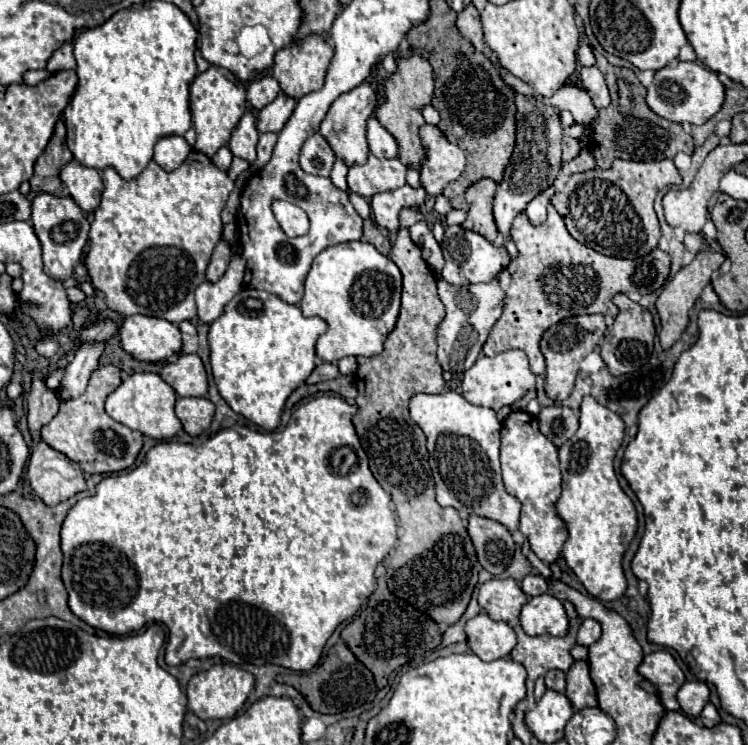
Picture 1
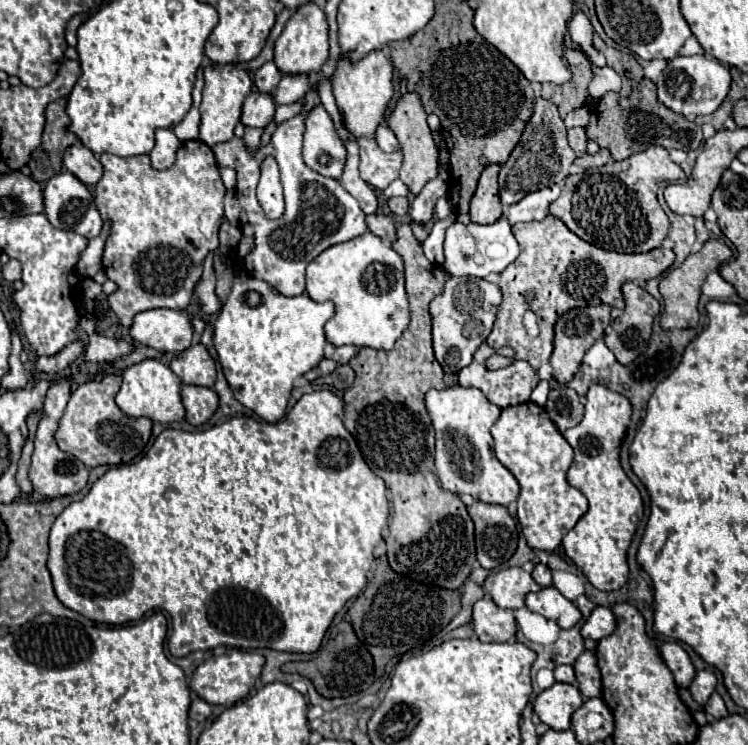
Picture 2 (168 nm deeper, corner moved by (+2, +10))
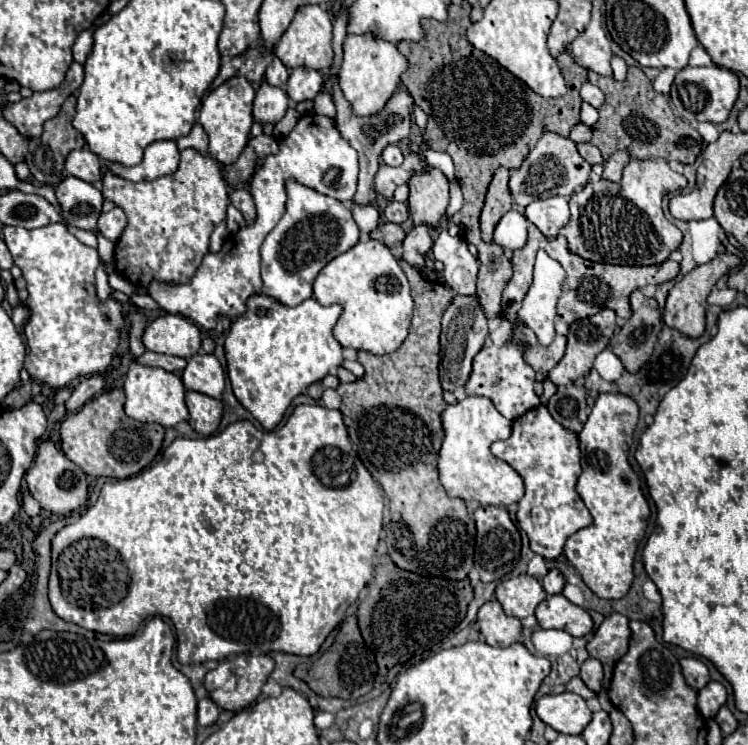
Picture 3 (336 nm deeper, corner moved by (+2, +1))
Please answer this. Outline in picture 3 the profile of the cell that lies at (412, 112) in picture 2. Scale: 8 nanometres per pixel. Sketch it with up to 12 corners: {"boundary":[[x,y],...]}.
{"boundary":[[438,169],[410,179],[414,225],[440,227],[448,179]]}

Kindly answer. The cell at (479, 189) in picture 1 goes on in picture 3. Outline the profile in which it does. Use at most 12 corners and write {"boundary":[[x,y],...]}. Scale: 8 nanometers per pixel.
{"boundary":[[500,167],[488,187],[480,215],[482,239],[492,243],[494,227],[512,207],[510,171]]}

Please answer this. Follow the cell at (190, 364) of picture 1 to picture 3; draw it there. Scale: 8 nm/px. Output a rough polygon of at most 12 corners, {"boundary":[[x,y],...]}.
{"boundary":[[194,355],[186,389],[220,399],[226,375],[214,355]]}

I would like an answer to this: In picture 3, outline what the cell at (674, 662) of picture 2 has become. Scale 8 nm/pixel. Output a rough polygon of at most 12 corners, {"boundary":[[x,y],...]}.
{"boundary":[[696,657],[680,659],[686,683],[700,691],[710,683],[708,667]]}

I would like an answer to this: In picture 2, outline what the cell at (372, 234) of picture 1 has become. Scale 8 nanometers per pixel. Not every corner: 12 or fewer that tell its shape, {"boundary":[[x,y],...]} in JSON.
{"boundary":[[366,216],[368,230],[384,242],[396,240],[390,216]]}

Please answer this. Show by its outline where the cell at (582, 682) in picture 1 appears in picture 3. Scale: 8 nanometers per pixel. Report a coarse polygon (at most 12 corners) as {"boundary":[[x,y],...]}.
{"boundary":[[588,657],[582,663],[580,677],[596,693],[602,689],[604,667]]}

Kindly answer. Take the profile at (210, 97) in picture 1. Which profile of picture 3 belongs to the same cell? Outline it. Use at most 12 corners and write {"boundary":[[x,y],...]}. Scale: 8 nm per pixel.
{"boundary":[[232,77],[200,107],[210,155],[232,165],[248,143],[254,87]]}

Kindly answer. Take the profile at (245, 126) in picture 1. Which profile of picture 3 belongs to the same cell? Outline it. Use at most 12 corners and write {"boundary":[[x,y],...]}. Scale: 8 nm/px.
{"boundary":[[262,83],[254,119],[278,123],[288,109],[284,89]]}

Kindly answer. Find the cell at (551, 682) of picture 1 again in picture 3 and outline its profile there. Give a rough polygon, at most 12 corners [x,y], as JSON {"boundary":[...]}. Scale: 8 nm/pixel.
{"boundary":[[580,677],[566,685],[568,691],[582,695],[584,699],[596,697],[594,691],[584,685]]}

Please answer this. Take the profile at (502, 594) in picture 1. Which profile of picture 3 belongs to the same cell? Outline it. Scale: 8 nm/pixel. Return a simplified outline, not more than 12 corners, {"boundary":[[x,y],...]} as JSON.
{"boundary":[[518,575],[498,583],[506,615],[534,615],[546,599],[538,579]]}

